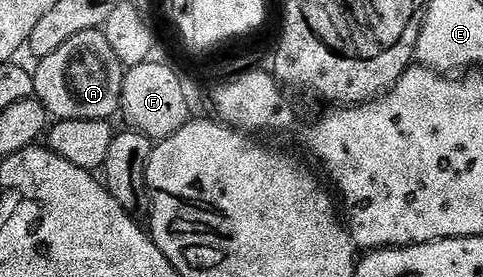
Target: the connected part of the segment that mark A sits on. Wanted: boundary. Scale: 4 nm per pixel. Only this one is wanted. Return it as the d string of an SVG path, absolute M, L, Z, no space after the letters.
M102 29L82 31L77 37L69 37L61 49L38 60L34 68L35 93L48 116L61 119L106 119L120 110L123 102L123 63L109 46L109 37Z

